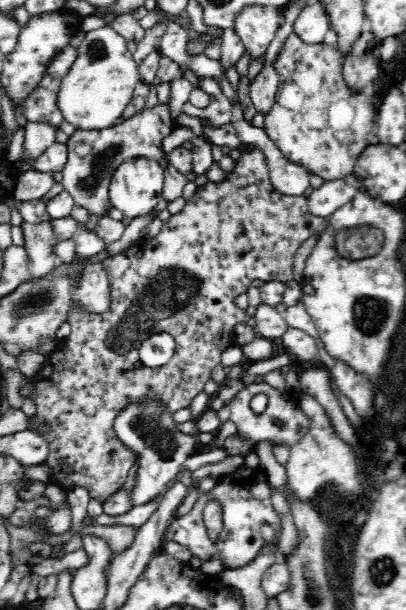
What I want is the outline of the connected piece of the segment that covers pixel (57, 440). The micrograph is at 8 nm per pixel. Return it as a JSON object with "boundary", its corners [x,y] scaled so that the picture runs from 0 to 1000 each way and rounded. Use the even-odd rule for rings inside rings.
{"boundary":[[[606,239],[591,243],[591,259],[576,264],[576,272],[564,279],[557,279],[557,289],[547,298],[520,298],[512,295],[498,305],[485,305],[483,315],[470,325],[456,333],[453,341],[436,351],[424,352],[409,366],[401,367],[394,380],[374,389],[335,393],[310,410],[300,413],[281,413],[268,416],[264,423],[256,423],[246,431],[251,441],[261,444],[261,454],[266,454],[266,474],[271,474],[271,498],[261,508],[251,511],[227,511],[217,508],[195,492],[177,492],[172,502],[167,502],[167,511],[163,511],[165,528],[175,534],[172,548],[155,554],[145,561],[145,569],[128,577],[106,597],[106,610],[96,610],[81,616],[81,638],[84,646],[79,654],[89,662],[89,675],[69,685],[69,707],[96,711],[99,716],[118,730],[118,743],[113,752],[99,761],[108,761],[123,774],[121,790],[131,795],[145,797],[155,805],[167,810],[185,800],[212,800],[217,803],[217,813],[224,820],[236,820],[256,830],[278,810],[286,810],[296,803],[298,797],[310,790],[310,780],[320,774],[320,767],[330,764],[330,756],[337,754],[342,743],[328,736],[328,731],[315,731],[300,720],[291,716],[281,695],[286,695],[286,684],[315,667],[335,664],[352,670],[365,664],[374,664],[384,674],[394,677],[409,677],[409,680],[424,682],[429,675],[438,672],[463,670],[468,659],[475,652],[483,652],[488,646],[502,643],[505,630],[522,623],[517,610],[530,600],[542,597],[542,587],[547,580],[571,570],[571,567],[586,566],[581,561],[581,548],[576,538],[589,528],[601,528],[611,523],[603,510],[591,507],[576,489],[599,479],[608,479],[611,469],[626,457],[640,457],[645,461],[685,461],[692,464],[707,464],[724,459],[719,454],[719,438],[724,415],[746,397],[754,397],[759,390],[768,387],[786,387],[813,375],[818,379],[820,403],[828,415],[842,418],[850,425],[882,426],[911,423],[926,420],[931,413],[941,410],[941,397],[946,397],[946,380],[941,374],[929,370],[906,370],[906,367],[892,367],[889,370],[867,370],[847,375],[830,375],[823,382],[823,374],[815,374],[813,359],[805,354],[771,352],[756,339],[751,325],[712,325],[704,320],[690,318],[670,300],[660,297],[660,274],[653,252],[628,239]],[[374,546],[399,548],[414,546],[424,549],[429,556],[429,574],[424,574],[424,584],[409,597],[399,600],[360,600],[342,589],[342,570],[345,566],[365,554],[372,552]]]}

